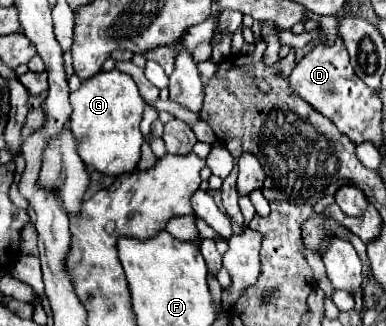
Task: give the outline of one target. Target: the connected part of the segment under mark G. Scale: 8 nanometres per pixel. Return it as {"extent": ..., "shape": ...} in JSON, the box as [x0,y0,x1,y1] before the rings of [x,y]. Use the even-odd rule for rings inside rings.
{"extent":[70,70,144,176],"shape":[[[118,70],[100,72],[82,82],[82,86],[70,94],[72,122],[70,130],[78,142],[78,154],[82,162],[108,176],[120,176],[134,172],[140,160],[140,146],[144,138],[140,134],[140,122],[144,112],[144,100],[138,92],[132,76]]]}

